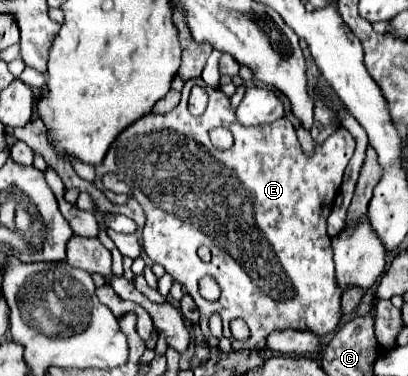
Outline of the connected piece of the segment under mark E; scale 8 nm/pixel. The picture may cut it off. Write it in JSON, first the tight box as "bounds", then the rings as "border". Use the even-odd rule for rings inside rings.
{"bounds":[93,79,355,349],"border":[[[191,79],[185,83],[181,101],[173,111],[163,115],[149,111],[117,135],[105,159],[95,167],[93,185],[115,205],[125,205],[129,195],[115,195],[113,191],[107,191],[101,183],[101,175],[115,173],[129,185],[133,197],[147,215],[147,223],[143,227],[143,249],[155,263],[163,265],[167,273],[183,283],[186,292],[195,299],[200,313],[199,327],[210,347],[215,347],[219,339],[211,335],[209,317],[219,313],[223,319],[223,337],[231,341],[233,349],[265,349],[265,337],[275,329],[299,329],[325,335],[339,323],[341,289],[335,279],[327,217],[353,151],[355,147],[351,133],[345,127],[339,127],[335,135],[329,135],[321,145],[315,145],[313,155],[305,155],[289,119],[245,127],[237,121],[235,107],[231,107],[229,97],[225,97],[219,89],[209,87],[203,79]],[[193,85],[203,85],[203,89],[209,93],[207,111],[199,117],[193,117],[187,111],[189,89]],[[217,125],[227,127],[235,137],[233,147],[227,151],[217,151],[209,141],[207,131]],[[201,245],[211,249],[213,257],[209,263],[201,263],[197,257],[197,249]],[[205,275],[211,275],[221,287],[221,297],[213,303],[199,295],[199,281]],[[233,319],[243,319],[247,323],[251,333],[249,339],[233,339],[229,331],[229,321]]]}

